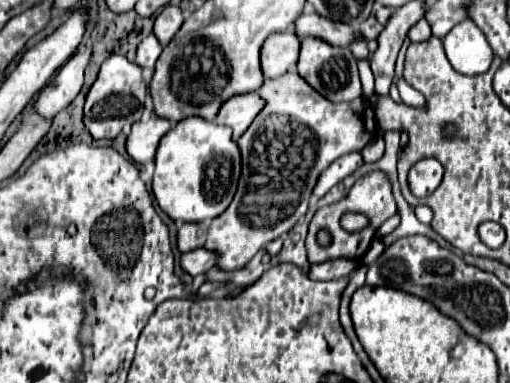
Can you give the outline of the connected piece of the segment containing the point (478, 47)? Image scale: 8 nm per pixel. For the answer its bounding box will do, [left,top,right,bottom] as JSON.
[444,19,494,75]

